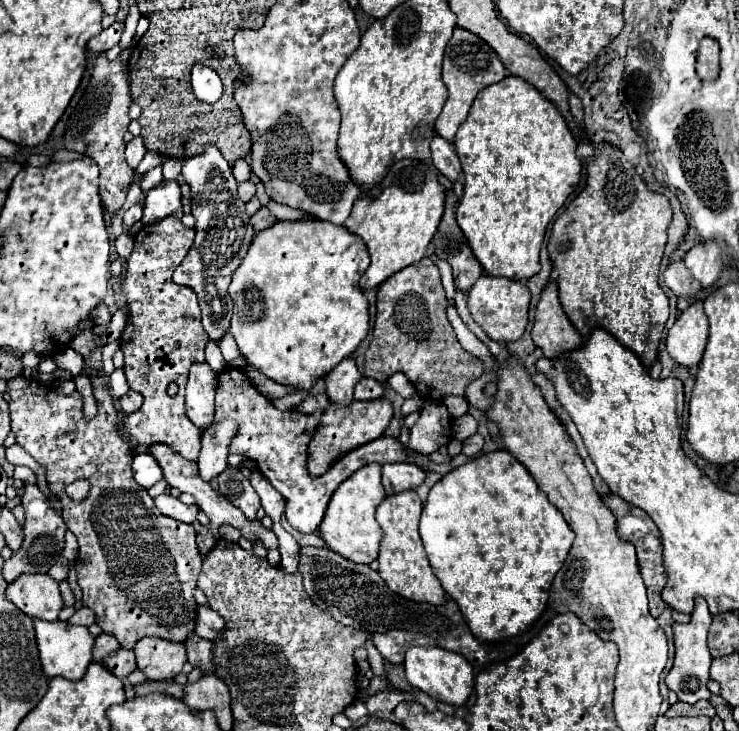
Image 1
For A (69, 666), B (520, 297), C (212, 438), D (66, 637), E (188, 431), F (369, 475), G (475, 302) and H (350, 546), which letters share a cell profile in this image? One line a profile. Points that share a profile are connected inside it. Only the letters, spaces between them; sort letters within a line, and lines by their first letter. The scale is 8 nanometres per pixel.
A D
B G
C
E
F H

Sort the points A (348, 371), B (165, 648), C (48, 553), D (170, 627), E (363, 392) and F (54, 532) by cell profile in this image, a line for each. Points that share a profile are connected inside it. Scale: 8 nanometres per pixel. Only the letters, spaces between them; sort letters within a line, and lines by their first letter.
A
B
C F
D
E

